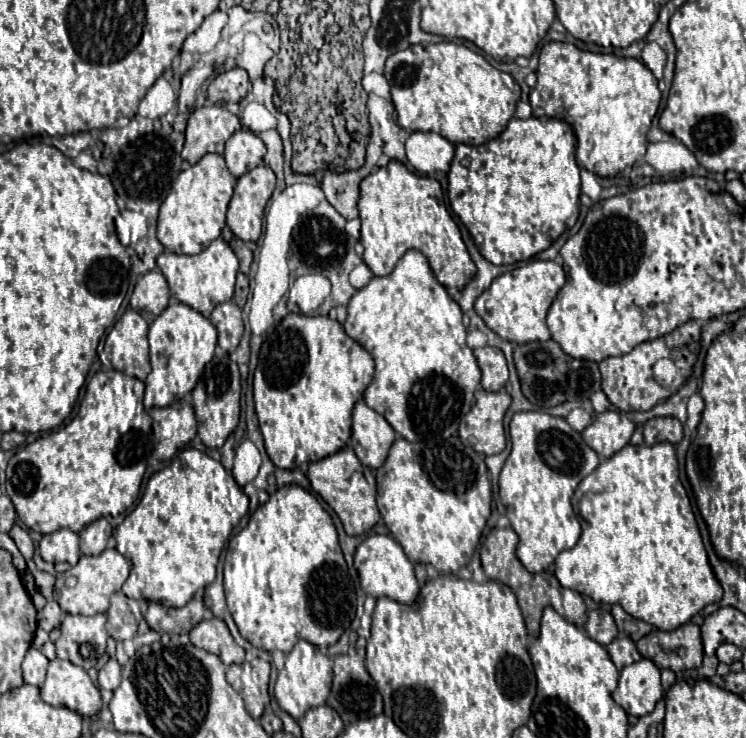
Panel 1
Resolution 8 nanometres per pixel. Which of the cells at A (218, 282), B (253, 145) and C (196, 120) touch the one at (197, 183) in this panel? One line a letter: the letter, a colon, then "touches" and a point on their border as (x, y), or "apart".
A: touches (192, 254)
B: touches (227, 167)
C: touches (203, 156)

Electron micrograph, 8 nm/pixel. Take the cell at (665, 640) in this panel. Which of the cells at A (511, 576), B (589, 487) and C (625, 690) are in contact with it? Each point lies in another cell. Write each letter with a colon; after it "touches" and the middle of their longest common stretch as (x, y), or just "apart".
A: apart
B: touches (673, 628)
C: touches (653, 662)

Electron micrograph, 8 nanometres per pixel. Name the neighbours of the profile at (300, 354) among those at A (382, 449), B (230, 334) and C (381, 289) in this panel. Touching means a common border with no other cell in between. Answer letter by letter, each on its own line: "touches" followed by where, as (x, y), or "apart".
A: touches (351, 419)
B: apart
C: touches (365, 351)

